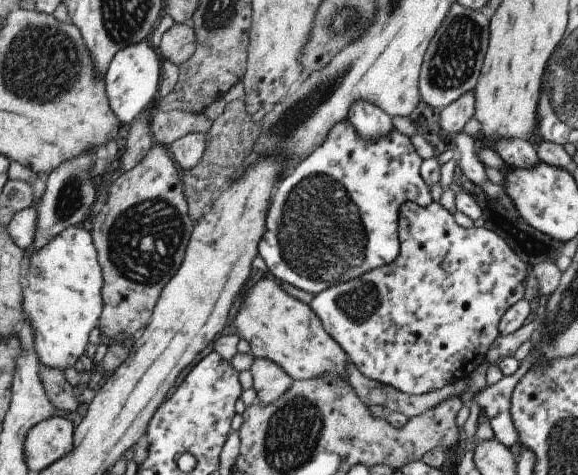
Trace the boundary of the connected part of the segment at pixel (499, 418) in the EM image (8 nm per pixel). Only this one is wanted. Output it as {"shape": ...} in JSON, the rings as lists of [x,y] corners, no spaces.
{"shape":[[[536,352],[529,354],[519,362],[518,370],[512,376],[502,376],[492,386],[486,386],[472,395],[470,402],[474,401],[484,413],[494,433],[493,438],[505,448],[515,453],[519,447],[517,433],[510,419],[510,396],[516,382],[528,371],[528,368],[537,357]]]}

